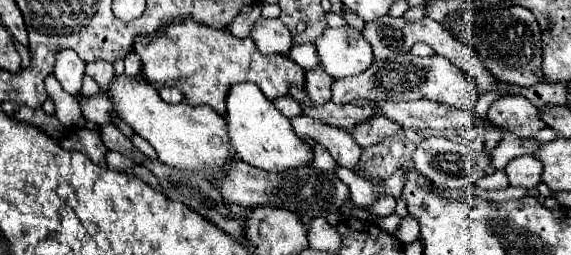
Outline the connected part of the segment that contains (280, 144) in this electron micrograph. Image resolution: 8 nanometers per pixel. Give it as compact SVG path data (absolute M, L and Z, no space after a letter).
M235 84L227 94L227 126L237 158L267 172L285 172L313 162L313 148L297 138L293 124L271 100L263 96L257 84Z

